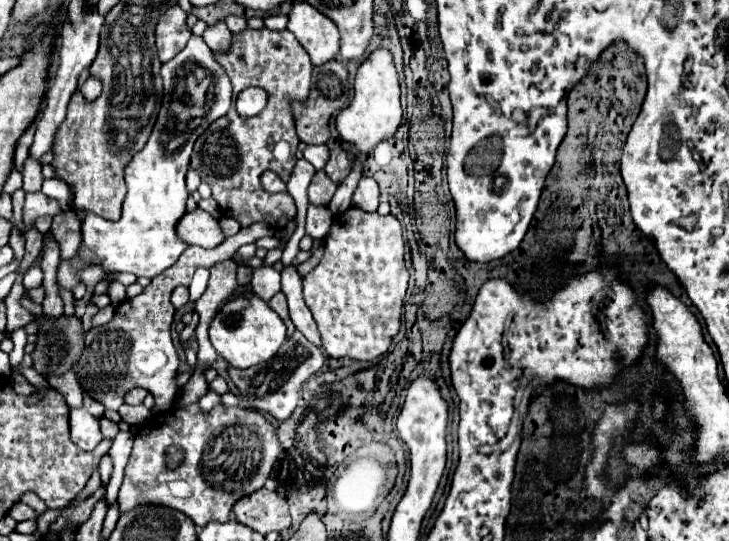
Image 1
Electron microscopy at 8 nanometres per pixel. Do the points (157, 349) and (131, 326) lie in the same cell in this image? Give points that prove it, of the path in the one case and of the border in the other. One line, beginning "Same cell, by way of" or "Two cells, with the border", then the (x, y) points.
Same cell, by way of (138, 326)

